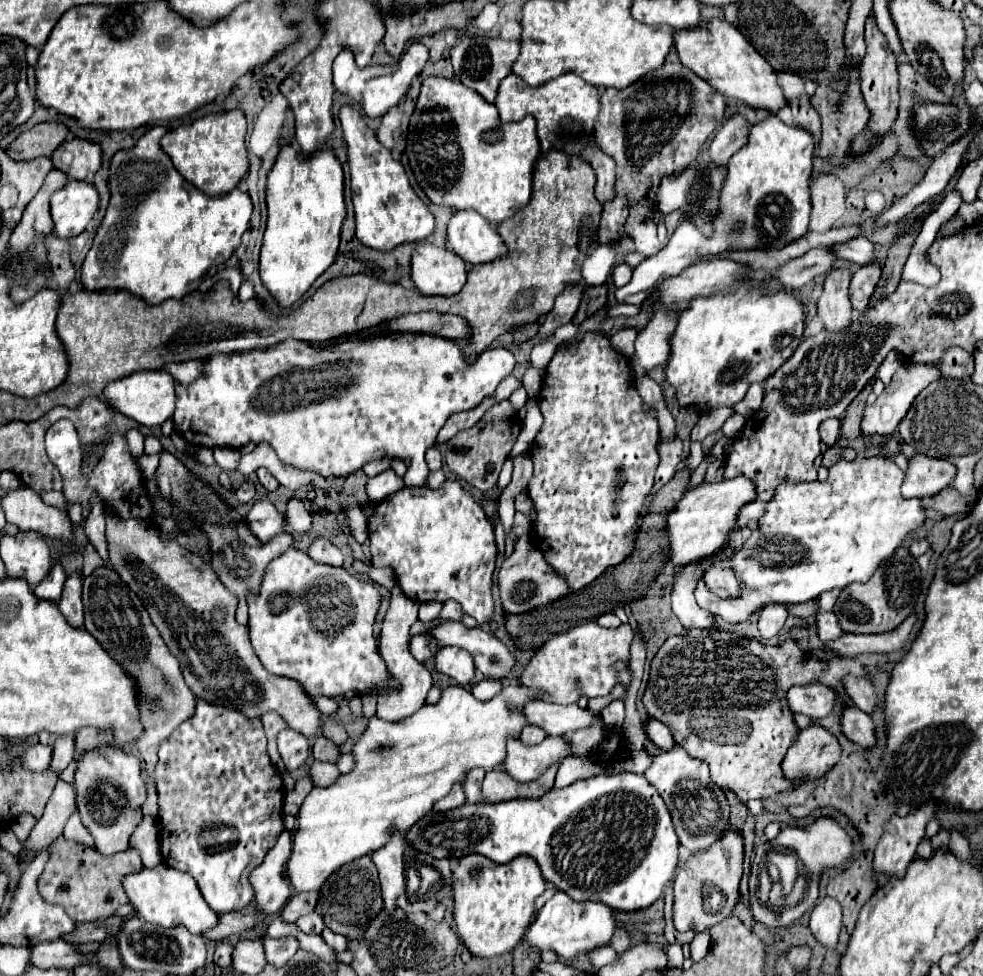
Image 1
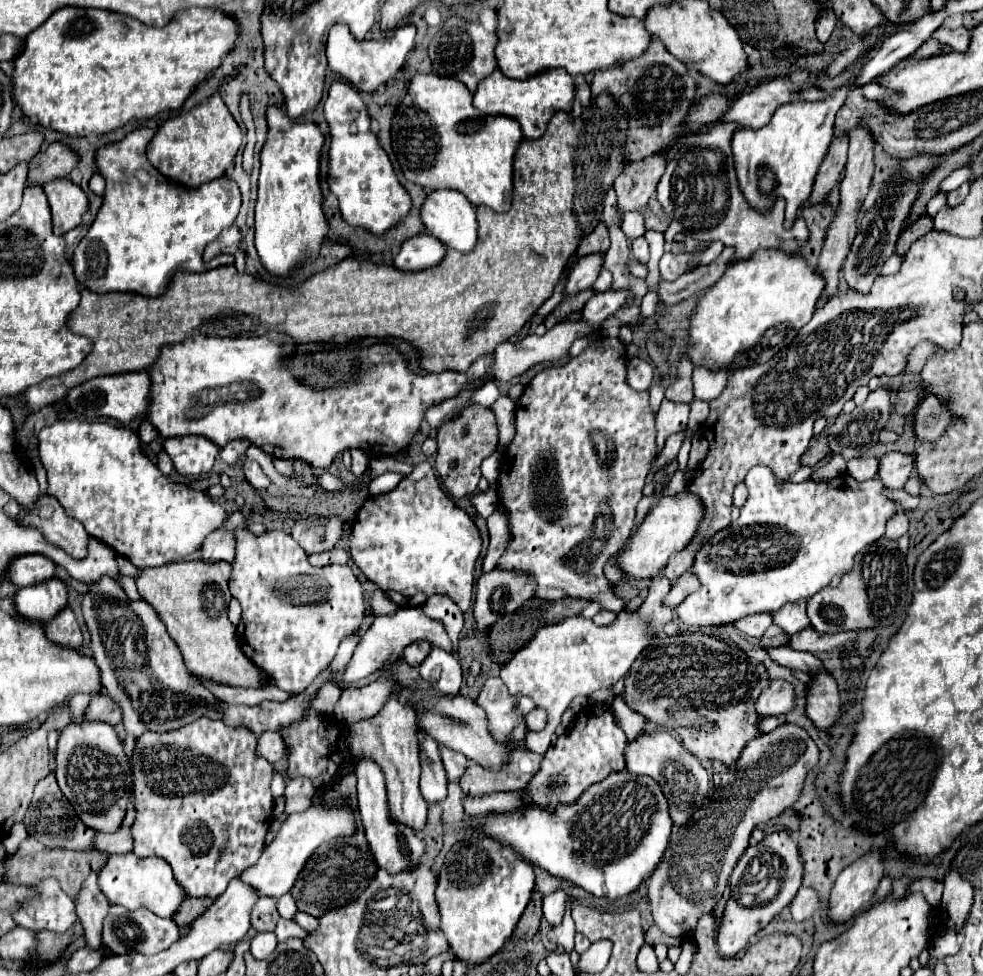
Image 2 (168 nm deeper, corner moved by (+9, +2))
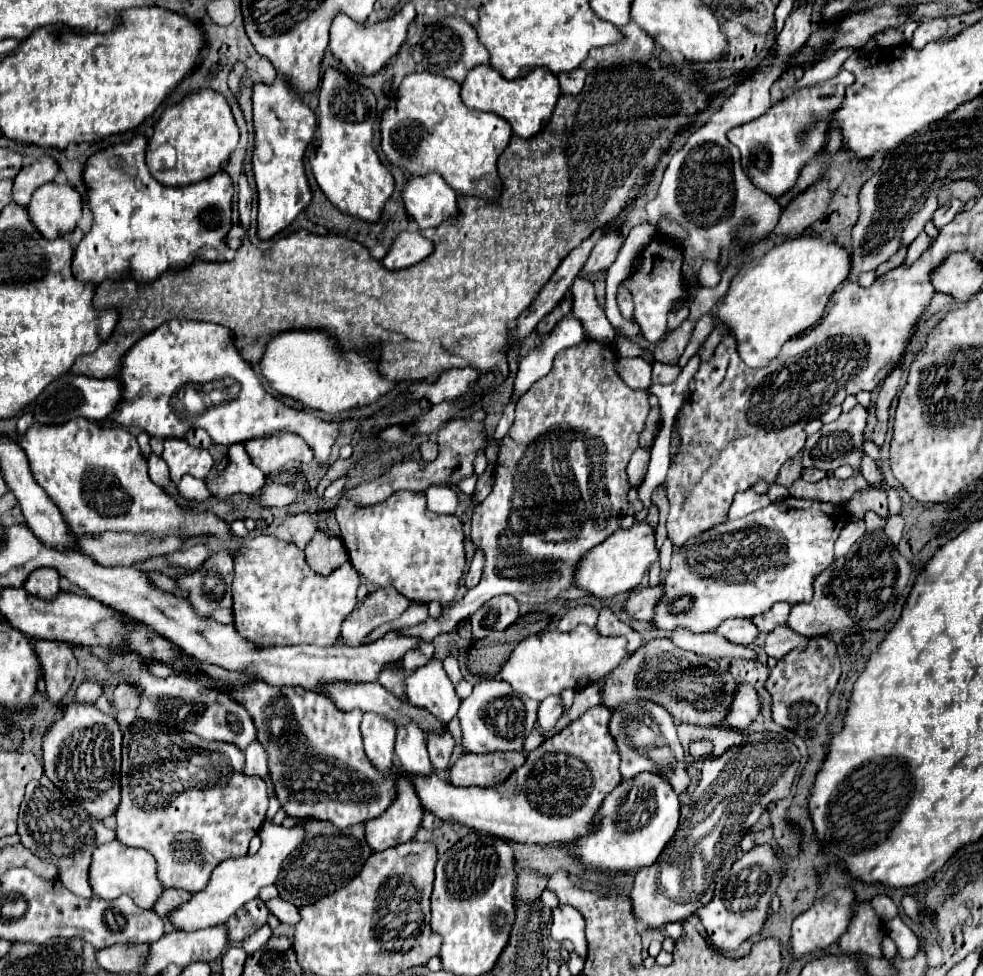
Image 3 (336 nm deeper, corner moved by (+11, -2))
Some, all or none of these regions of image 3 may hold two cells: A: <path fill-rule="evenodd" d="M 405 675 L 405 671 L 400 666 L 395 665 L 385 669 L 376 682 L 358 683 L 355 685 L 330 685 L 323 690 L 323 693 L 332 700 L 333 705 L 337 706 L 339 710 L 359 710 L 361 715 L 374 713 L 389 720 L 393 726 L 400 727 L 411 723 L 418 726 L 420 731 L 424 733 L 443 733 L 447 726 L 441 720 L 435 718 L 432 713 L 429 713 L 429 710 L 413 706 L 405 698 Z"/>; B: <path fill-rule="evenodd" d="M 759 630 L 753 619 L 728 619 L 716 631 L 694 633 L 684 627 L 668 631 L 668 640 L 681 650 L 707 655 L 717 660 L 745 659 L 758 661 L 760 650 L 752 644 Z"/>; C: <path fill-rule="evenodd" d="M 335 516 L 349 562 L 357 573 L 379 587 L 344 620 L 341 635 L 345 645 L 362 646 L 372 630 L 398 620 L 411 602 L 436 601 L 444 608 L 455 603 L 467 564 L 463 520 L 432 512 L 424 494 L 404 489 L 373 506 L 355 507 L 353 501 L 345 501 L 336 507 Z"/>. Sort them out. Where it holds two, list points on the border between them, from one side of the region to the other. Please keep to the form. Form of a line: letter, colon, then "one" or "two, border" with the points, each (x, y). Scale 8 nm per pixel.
A: two, border (376, 681), (392, 693), (404, 697)
B: two, border (714, 631), (729, 641), (751, 645)
C: two, border (379, 588), (384, 586), (395, 588), (410, 602)

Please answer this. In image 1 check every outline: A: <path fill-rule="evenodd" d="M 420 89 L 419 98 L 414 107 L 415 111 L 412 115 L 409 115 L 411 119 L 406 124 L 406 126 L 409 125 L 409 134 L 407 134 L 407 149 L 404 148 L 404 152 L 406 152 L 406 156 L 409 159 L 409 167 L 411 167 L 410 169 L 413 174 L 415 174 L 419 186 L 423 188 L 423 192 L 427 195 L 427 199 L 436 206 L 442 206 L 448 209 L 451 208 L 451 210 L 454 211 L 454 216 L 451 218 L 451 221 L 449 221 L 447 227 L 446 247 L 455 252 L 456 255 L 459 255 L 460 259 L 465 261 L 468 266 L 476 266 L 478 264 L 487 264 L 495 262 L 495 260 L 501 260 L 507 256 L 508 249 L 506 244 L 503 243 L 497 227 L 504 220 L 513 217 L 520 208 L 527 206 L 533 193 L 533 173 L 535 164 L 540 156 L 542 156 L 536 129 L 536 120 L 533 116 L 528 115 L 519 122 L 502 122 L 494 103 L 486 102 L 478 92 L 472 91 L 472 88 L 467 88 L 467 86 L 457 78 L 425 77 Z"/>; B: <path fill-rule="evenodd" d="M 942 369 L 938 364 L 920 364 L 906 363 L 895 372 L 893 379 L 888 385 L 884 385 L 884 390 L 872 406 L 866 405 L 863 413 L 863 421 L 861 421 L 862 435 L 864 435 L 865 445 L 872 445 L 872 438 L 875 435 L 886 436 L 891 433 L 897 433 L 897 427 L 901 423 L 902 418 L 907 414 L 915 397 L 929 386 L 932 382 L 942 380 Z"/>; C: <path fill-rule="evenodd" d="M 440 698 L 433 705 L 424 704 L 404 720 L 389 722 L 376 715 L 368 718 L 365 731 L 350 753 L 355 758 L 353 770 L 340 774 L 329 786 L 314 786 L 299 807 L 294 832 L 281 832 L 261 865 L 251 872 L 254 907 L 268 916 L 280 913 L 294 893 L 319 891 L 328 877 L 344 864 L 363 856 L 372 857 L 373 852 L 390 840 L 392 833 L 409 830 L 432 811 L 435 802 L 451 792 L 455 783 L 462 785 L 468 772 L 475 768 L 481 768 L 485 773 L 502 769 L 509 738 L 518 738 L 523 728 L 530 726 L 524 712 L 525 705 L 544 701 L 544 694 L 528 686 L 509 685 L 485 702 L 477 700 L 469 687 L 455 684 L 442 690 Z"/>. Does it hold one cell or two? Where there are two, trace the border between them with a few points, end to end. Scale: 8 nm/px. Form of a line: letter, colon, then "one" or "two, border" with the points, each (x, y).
A: two, border (454, 211), (468, 208), (474, 209), (496, 228)
B: one
C: two, border (293, 833), (291, 835), (291, 851), (285, 865), (285, 875), (294, 892)

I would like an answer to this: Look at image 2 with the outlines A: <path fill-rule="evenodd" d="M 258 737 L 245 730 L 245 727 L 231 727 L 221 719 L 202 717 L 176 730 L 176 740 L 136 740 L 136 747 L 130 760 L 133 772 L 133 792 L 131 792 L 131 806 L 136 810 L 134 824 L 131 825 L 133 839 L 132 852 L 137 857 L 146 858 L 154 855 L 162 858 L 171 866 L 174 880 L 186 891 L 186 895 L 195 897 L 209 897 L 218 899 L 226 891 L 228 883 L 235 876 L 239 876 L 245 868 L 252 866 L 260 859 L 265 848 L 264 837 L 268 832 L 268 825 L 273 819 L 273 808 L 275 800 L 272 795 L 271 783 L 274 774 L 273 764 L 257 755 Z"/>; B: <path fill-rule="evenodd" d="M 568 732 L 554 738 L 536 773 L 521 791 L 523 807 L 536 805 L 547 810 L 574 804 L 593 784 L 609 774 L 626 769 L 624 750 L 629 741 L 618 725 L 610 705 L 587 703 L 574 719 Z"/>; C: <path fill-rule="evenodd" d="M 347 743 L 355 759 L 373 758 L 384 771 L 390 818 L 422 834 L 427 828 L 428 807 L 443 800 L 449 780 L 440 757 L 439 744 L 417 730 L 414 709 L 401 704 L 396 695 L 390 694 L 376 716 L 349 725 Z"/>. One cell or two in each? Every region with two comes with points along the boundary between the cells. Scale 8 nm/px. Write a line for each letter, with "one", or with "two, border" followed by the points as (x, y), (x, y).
A: one
B: one
C: two, border (422, 736), (418, 740), (418, 756), (421, 768), (418, 785), (421, 796), (428, 805)

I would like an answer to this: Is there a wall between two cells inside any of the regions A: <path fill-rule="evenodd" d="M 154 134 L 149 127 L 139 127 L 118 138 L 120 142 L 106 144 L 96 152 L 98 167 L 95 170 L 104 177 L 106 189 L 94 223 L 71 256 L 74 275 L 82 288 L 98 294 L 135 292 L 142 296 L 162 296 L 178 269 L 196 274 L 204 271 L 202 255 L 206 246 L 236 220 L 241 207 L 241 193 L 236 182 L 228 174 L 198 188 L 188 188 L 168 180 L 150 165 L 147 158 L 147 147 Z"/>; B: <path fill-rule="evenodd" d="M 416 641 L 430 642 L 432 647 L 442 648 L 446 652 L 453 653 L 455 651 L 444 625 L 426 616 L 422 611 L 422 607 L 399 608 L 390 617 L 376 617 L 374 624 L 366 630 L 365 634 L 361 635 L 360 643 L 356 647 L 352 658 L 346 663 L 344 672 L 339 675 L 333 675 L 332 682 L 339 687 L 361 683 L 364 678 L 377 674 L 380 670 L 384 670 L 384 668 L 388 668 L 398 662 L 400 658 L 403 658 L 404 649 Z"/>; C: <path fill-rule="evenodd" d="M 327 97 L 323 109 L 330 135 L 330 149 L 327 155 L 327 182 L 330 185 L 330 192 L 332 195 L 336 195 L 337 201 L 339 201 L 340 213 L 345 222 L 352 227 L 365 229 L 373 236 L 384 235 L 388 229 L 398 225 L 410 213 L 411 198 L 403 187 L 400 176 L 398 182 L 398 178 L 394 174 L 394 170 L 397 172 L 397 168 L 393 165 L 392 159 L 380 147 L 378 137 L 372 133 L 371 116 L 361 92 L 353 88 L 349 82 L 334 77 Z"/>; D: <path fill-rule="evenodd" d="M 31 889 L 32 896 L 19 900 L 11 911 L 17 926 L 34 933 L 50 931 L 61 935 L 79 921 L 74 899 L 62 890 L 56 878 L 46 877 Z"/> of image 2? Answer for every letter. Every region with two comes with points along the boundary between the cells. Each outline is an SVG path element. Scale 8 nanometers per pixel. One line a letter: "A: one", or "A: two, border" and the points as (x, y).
A: one
B: one
C: one
D: one

